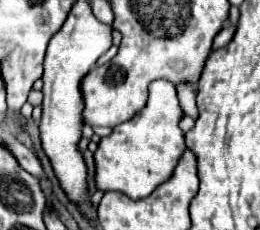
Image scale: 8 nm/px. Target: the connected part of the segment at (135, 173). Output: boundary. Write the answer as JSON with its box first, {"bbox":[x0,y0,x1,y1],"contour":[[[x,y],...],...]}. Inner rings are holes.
{"bbox":[94,79,186,199],"contour":[[[166,79],[152,81],[144,109],[140,109],[140,113],[136,113],[132,119],[114,127],[112,135],[104,137],[98,143],[98,149],[94,153],[96,187],[100,191],[120,191],[130,199],[144,199],[158,185],[168,181],[180,155],[186,149],[184,133],[178,127],[182,115],[184,113],[178,105],[174,85]]]}

